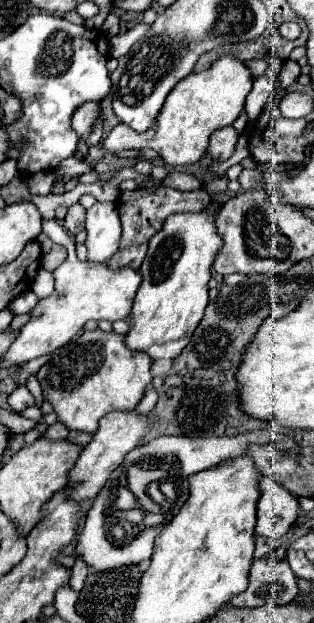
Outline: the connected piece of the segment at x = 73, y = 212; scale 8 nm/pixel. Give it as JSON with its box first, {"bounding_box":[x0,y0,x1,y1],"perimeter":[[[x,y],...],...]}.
{"bounding_box":[65,202,85,234],"perimeter":[[[77,202],[77,204],[73,204],[73,206],[69,206],[69,210],[67,210],[67,216],[65,216],[65,228],[67,228],[67,232],[69,234],[77,234],[77,232],[81,232],[83,230],[83,224],[85,224],[85,208]]]}

